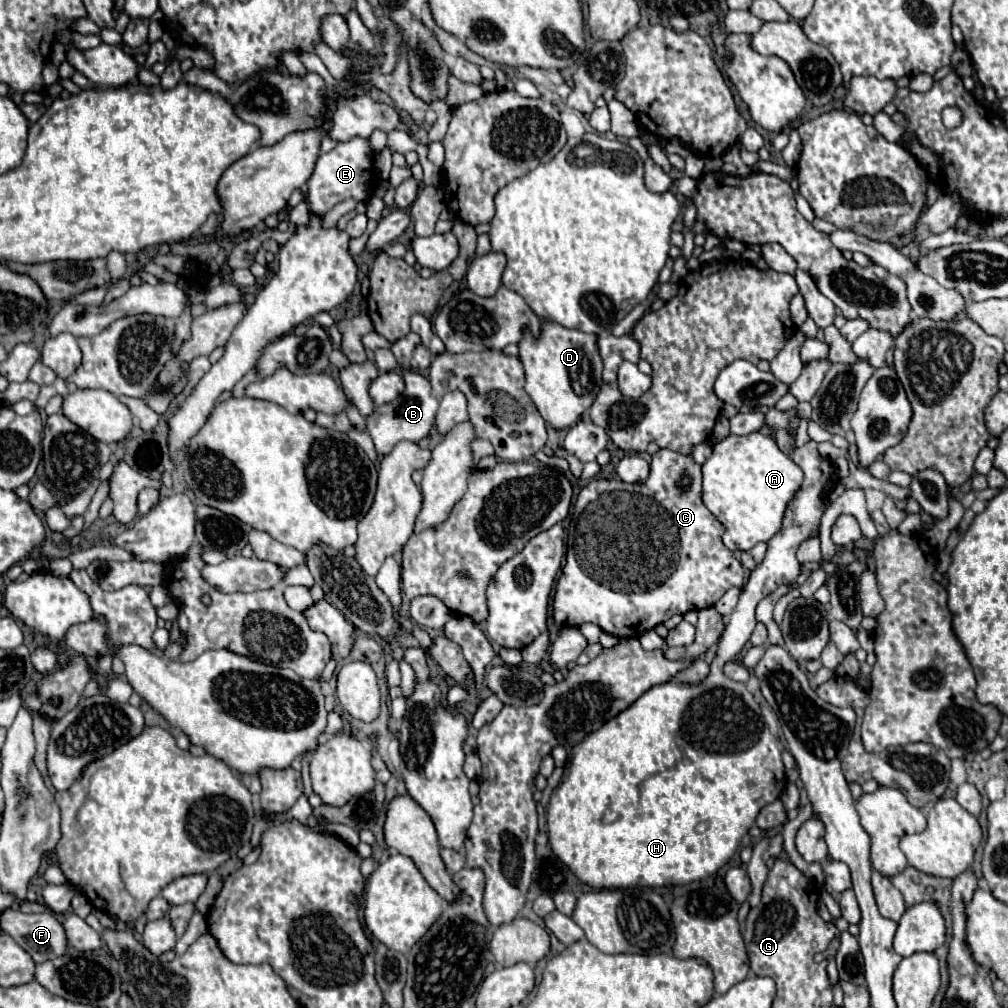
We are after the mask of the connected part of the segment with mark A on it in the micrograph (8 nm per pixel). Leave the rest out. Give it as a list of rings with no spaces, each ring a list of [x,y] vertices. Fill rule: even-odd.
[[[752,432],[746,436],[728,436],[722,442],[714,444],[714,452],[712,456],[704,462],[702,466],[702,474],[704,474],[704,504],[706,508],[726,526],[726,534],[722,536],[726,548],[730,550],[752,550],[758,542],[768,542],[780,528],[782,528],[782,518],[786,512],[786,506],[792,498],[796,498],[802,480],[804,480],[804,472],[800,470],[800,466],[794,464],[794,460],[790,460],[774,442],[772,436],[768,434],[760,434],[760,432]]]

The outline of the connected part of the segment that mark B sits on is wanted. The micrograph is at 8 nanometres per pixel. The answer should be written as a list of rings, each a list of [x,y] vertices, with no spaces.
[[[408,372],[404,374],[404,394],[384,406],[378,406],[366,420],[368,420],[368,432],[374,440],[376,452],[378,454],[388,454],[394,444],[402,442],[402,440],[410,440],[410,442],[420,442],[424,436],[428,436],[430,428],[434,426],[434,418],[436,418],[436,410],[440,400],[432,394],[432,386],[428,382],[426,376],[418,374],[418,372]]]

